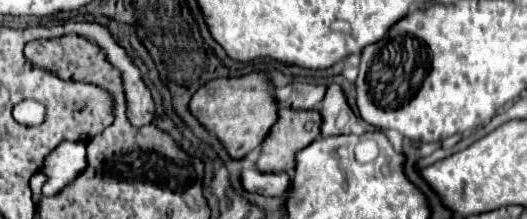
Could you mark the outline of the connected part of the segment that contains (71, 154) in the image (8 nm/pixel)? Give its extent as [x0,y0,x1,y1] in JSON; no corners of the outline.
[41,142,85,196]

